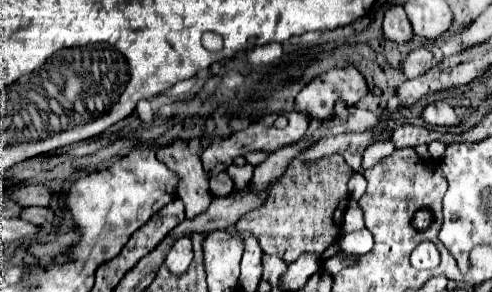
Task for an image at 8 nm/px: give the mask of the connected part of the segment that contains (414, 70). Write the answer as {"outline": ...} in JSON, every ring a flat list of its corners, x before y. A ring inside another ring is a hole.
{"outline":[[418,48,414,52,408,54,408,58,402,62,402,68,404,68,404,74,408,78,418,78,422,74,426,74,430,68,432,68,432,52,426,50,426,48]]}

